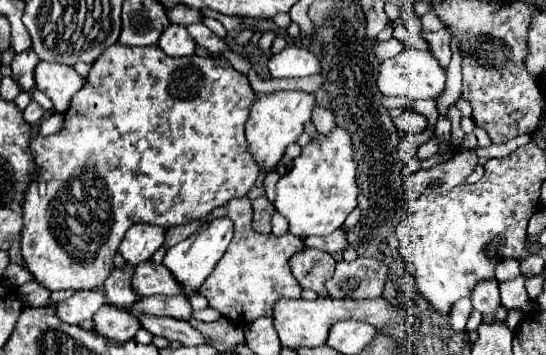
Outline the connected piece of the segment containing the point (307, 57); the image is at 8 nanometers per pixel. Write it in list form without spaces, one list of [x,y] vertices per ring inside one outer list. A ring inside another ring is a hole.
[[[288,45],[280,53],[272,55],[268,69],[272,77],[306,77],[320,73],[322,63],[316,53],[298,45]]]

